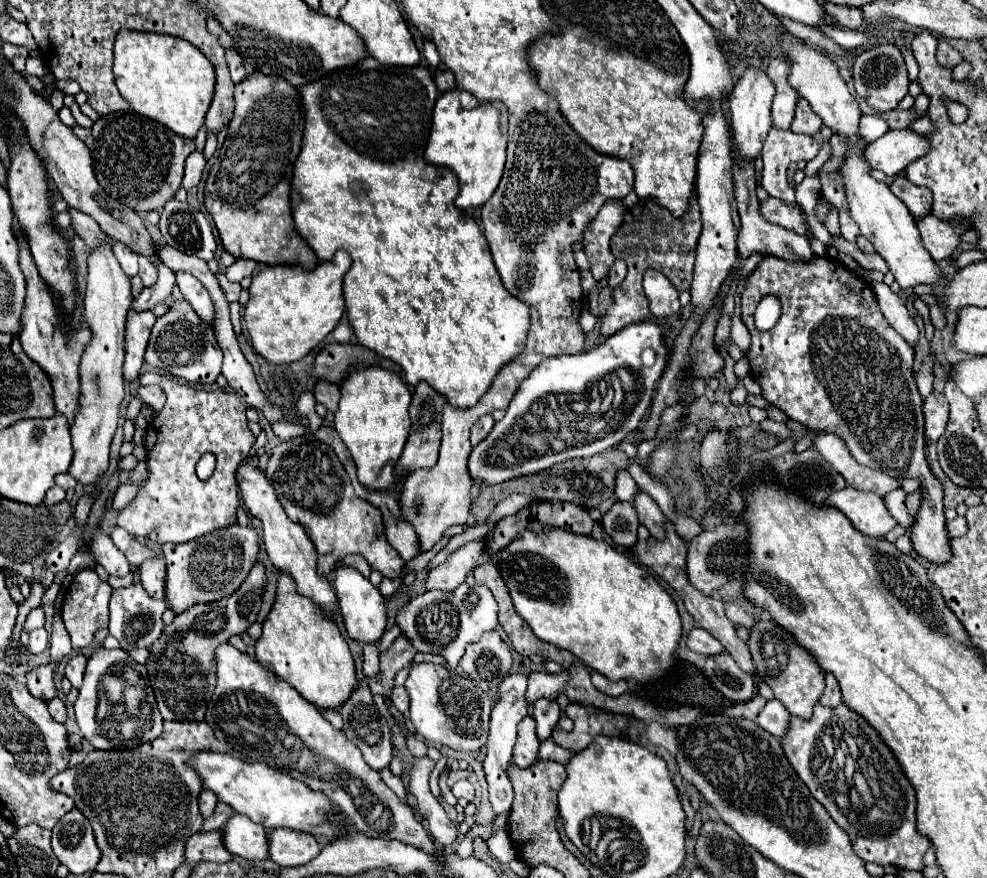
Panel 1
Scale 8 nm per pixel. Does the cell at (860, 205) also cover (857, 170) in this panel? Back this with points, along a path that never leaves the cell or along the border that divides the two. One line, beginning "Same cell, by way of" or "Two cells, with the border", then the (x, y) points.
Same cell, by way of (859, 188)

